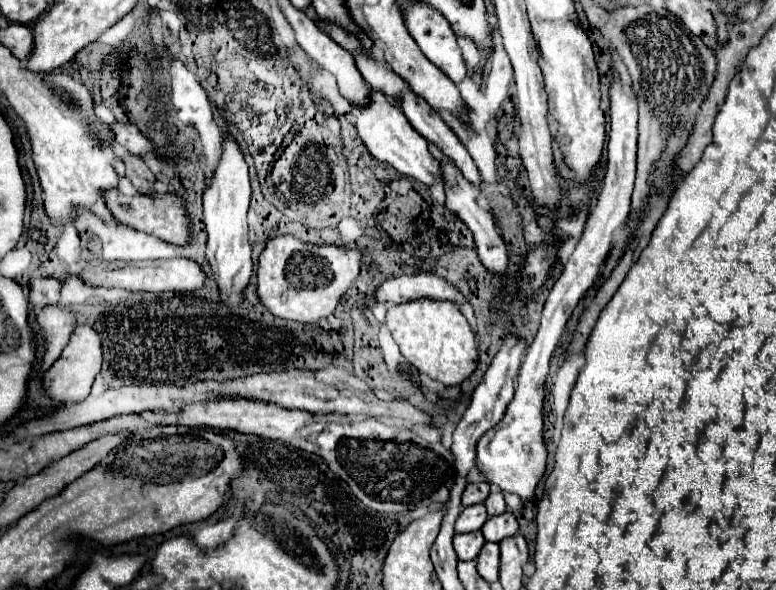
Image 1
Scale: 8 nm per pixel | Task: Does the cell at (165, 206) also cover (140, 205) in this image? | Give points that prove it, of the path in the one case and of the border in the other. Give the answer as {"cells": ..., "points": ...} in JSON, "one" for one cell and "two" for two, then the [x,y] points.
{"cells":"one","points":[[160,208]]}

